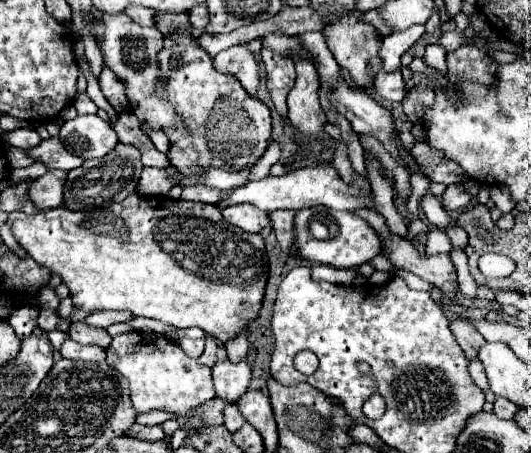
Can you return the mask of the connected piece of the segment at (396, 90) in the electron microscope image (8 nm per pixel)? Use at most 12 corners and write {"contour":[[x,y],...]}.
{"contour":[[377,72],[373,92],[401,102],[407,94],[401,72]]}

